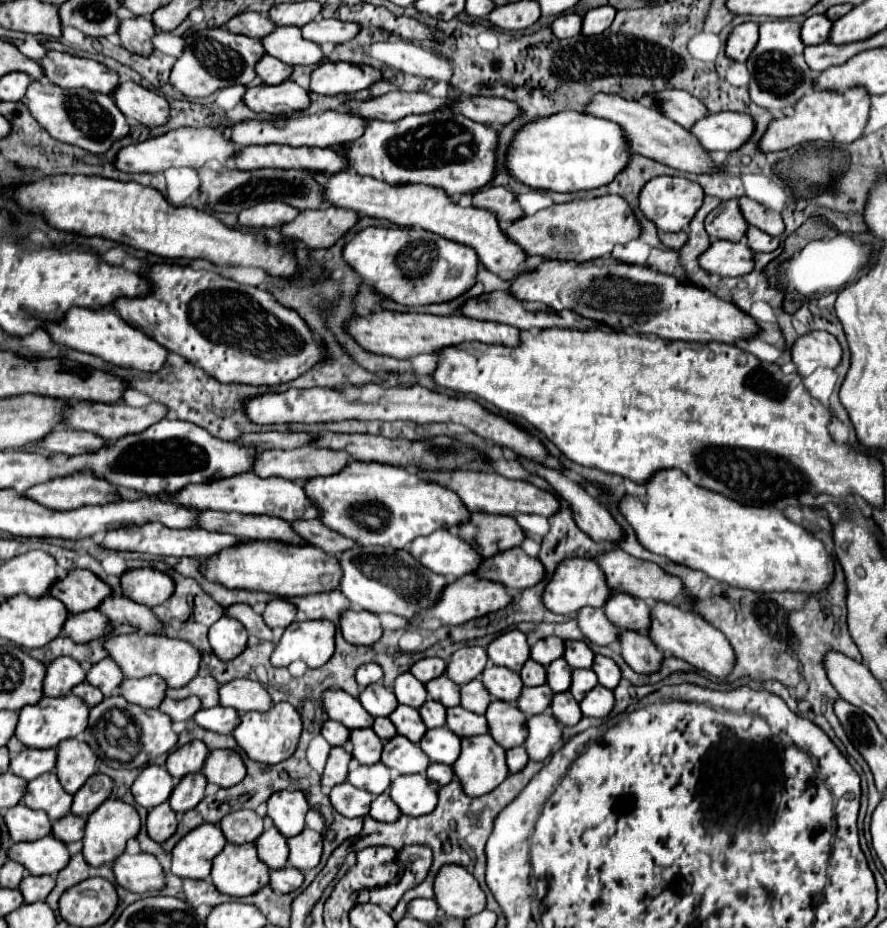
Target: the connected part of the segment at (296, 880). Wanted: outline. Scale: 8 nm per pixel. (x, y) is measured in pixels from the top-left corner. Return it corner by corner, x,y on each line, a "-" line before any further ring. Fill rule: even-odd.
285,866
281,870
273,870
271,872
271,880
269,880
269,886
275,890
275,892
293,892
297,888
301,888
305,876
301,870
297,868
291,868
291,866

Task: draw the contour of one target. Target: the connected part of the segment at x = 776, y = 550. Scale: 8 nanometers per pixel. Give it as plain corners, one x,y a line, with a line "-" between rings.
677,468
657,472
657,474
645,484
645,488
647,488
647,496
643,496
643,498
627,494
627,496
621,500
621,512
625,514
625,518
629,520
629,524
631,524
633,530
637,532
639,542
641,542
647,550
651,550
651,552
655,552
655,554
661,554
661,556
665,556
665,558
669,558
669,560
673,560
673,562
677,562
677,564
683,564
683,566
687,566
687,568
701,570
701,572
705,572
709,578
715,578
715,580
725,582
725,584
729,584
729,586
749,588
749,590
757,590
757,592
807,592
807,594
819,594
819,592
823,592
823,590
831,584
831,578
835,576
833,556
825,550
823,542
821,542
819,538
815,538
809,530
805,530
801,524
791,522
781,510
759,510
757,506
743,506
741,502
731,502
731,498
727,498
727,496
723,496
723,494
715,494
715,492
711,492
711,490
707,490
707,488
695,486
695,484
687,478
687,474
679,472

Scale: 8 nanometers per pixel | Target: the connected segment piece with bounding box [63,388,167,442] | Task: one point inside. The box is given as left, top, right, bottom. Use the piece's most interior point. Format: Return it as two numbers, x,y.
110,421

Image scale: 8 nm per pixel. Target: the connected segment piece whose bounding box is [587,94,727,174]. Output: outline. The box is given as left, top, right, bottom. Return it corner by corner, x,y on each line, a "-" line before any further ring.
597,94
593,98
593,102
587,106
587,114
617,122
627,132
625,136
631,144
631,150
635,154
647,156
659,164
671,166
681,172
693,172
693,174
725,174
727,172
727,168
723,164
717,164
711,158
711,154
701,146
701,142
689,134
689,130
671,122
657,108
647,108
641,102
625,100
621,96
613,96
613,94

